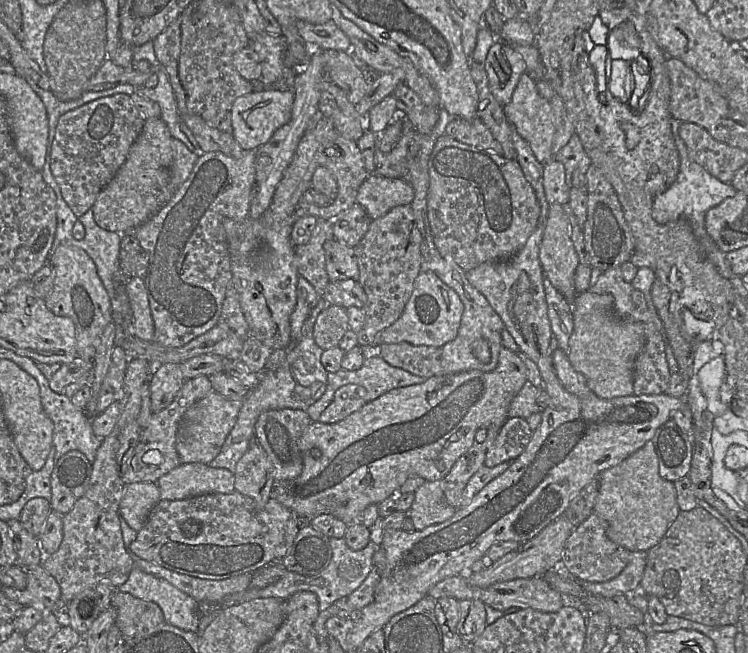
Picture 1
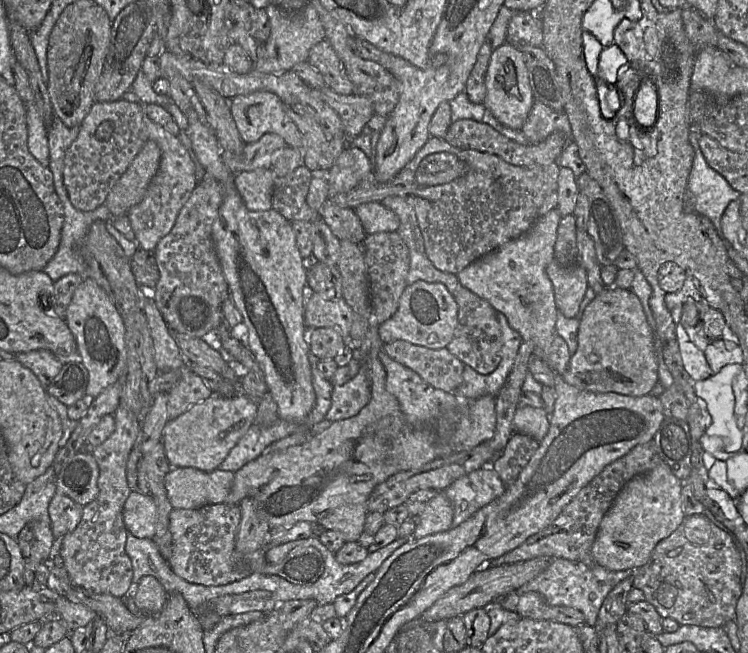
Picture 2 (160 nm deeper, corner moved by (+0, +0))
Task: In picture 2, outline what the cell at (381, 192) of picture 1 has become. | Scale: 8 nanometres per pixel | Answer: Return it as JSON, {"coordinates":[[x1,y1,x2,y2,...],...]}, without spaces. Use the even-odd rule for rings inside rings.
{"coordinates":[[367,202,355,208,366,234,396,231,399,217,381,202]]}

